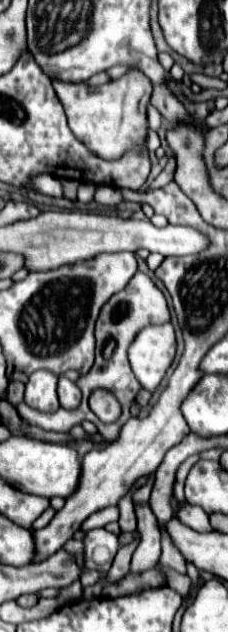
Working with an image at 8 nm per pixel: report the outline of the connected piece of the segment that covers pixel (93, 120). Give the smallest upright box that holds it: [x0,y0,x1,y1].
[54,66,152,160]

